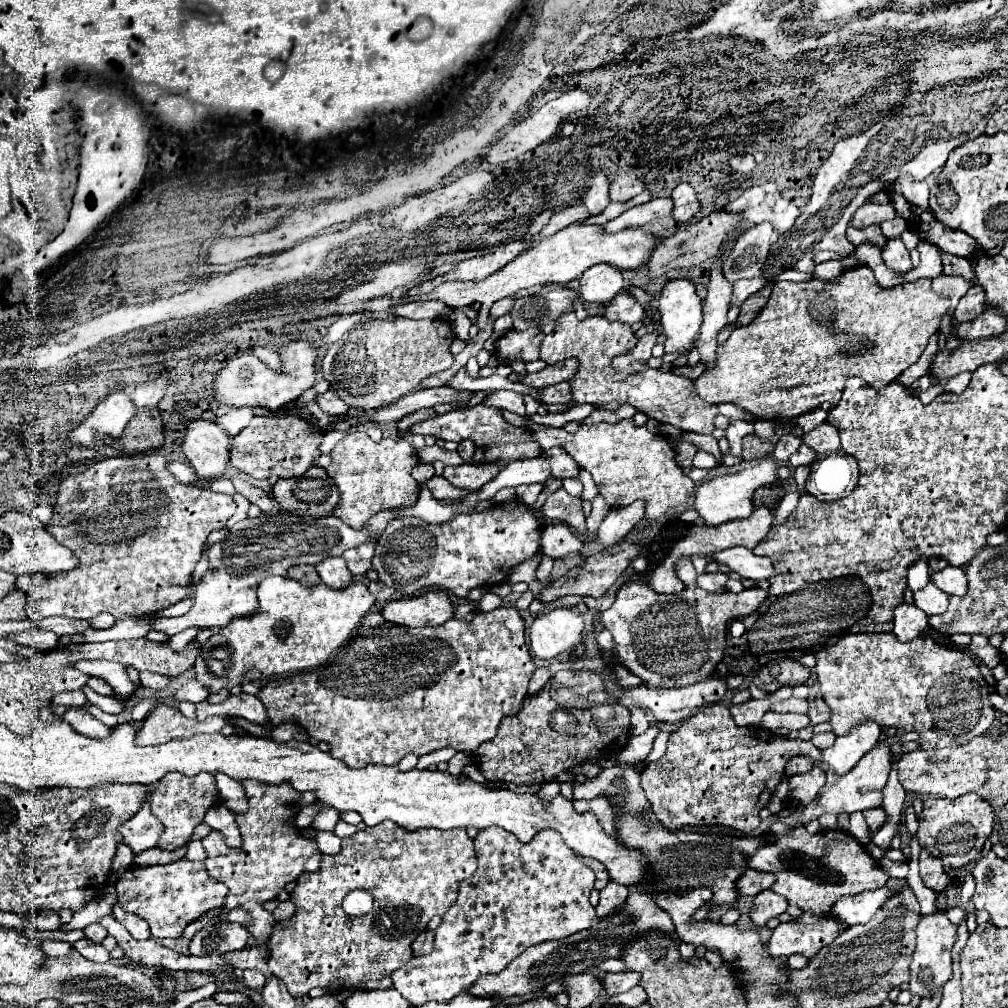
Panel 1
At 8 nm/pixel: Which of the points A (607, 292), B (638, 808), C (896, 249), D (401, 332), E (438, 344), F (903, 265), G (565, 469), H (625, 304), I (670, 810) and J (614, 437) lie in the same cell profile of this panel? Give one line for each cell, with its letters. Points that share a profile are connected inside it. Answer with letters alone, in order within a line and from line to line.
A
B
C F
D E
G
H
I
J

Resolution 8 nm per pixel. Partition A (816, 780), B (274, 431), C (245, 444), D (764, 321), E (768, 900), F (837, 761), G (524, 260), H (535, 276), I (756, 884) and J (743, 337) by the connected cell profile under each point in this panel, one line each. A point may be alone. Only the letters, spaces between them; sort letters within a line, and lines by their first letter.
A
B C
D J
E
F
G H
I

